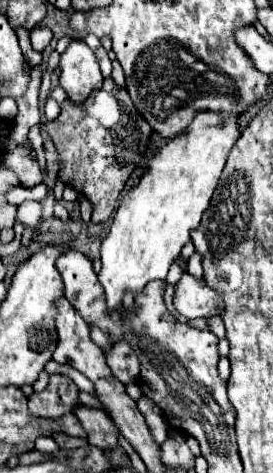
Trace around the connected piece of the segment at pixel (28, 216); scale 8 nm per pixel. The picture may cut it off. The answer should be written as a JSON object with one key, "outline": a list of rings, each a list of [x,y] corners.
{"outline":[[[22,202],[18,206],[18,218],[22,220],[24,226],[36,230],[42,222],[42,206],[40,202]]]}

